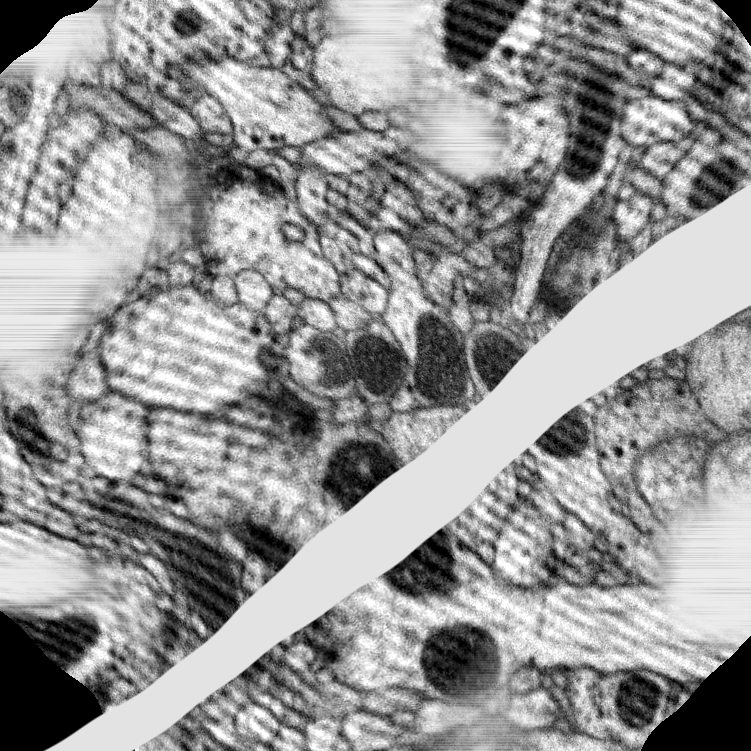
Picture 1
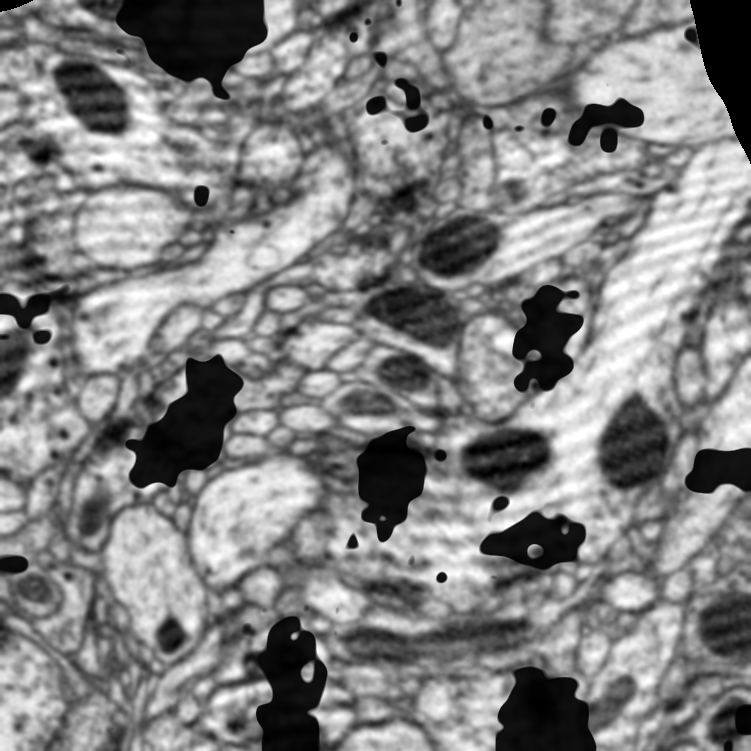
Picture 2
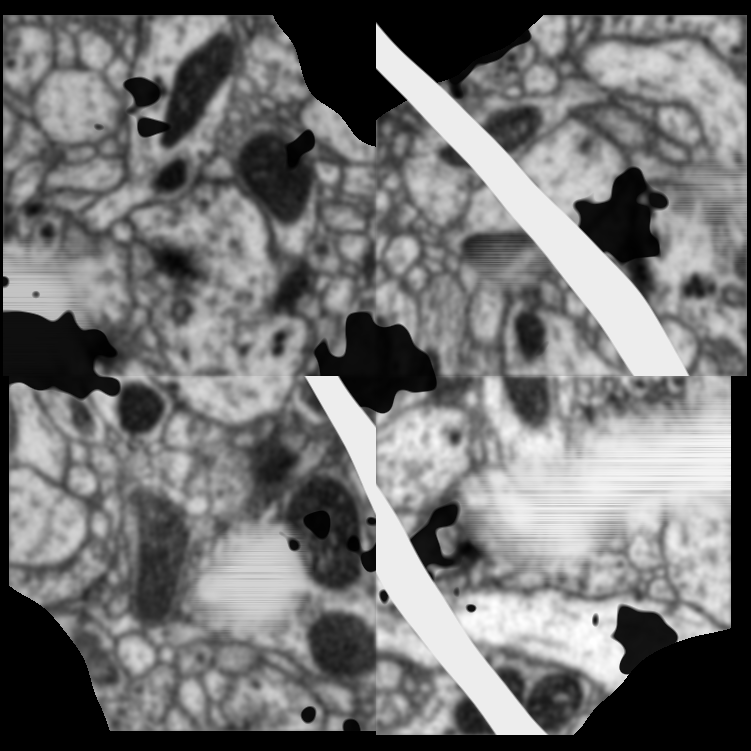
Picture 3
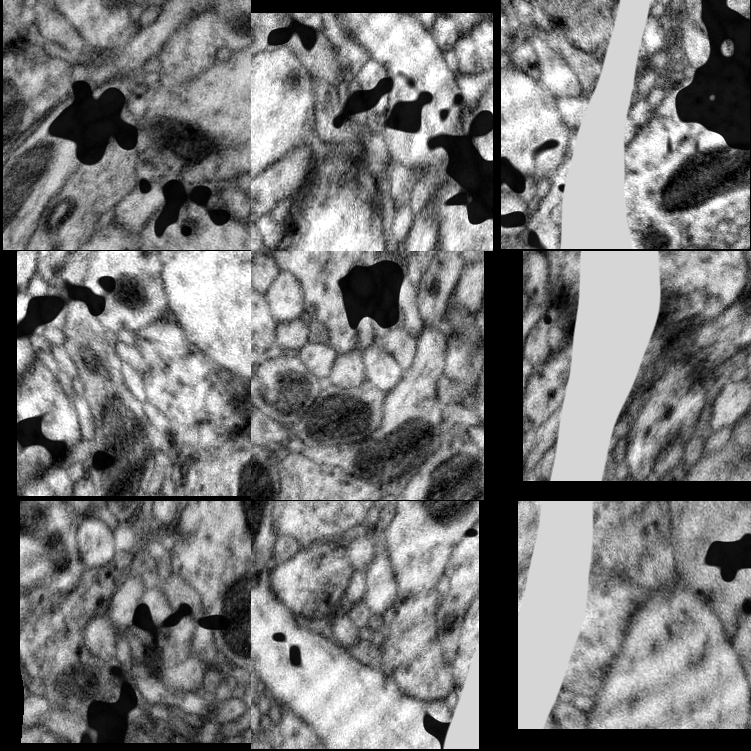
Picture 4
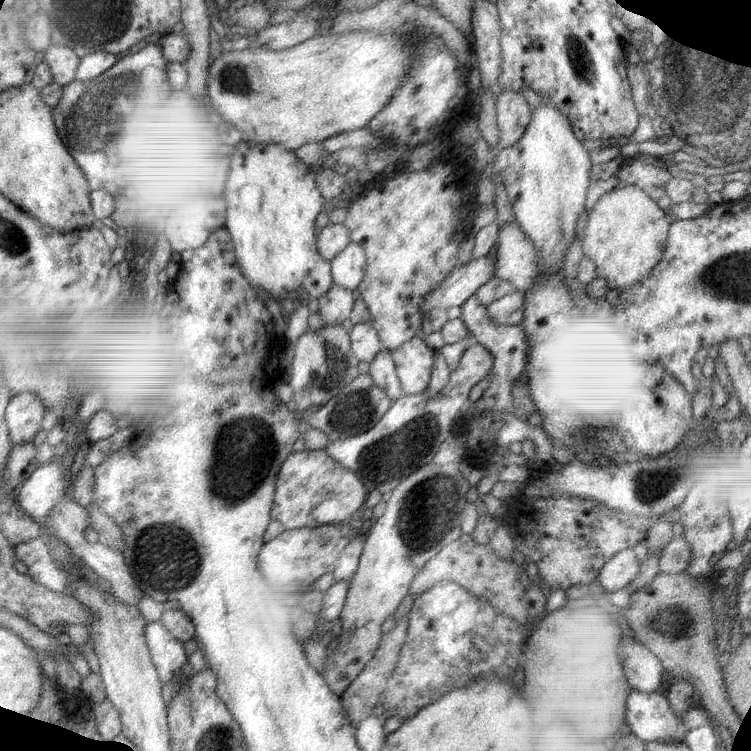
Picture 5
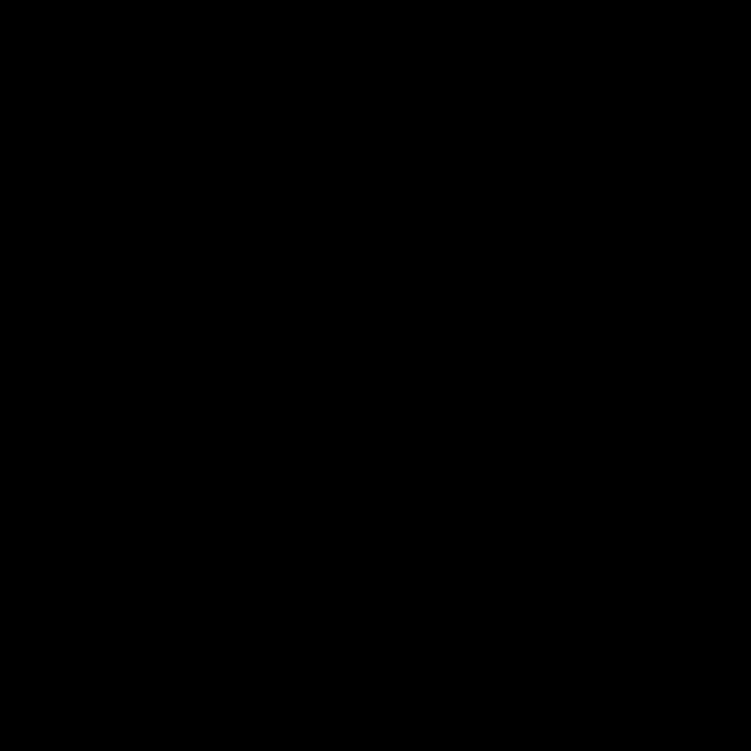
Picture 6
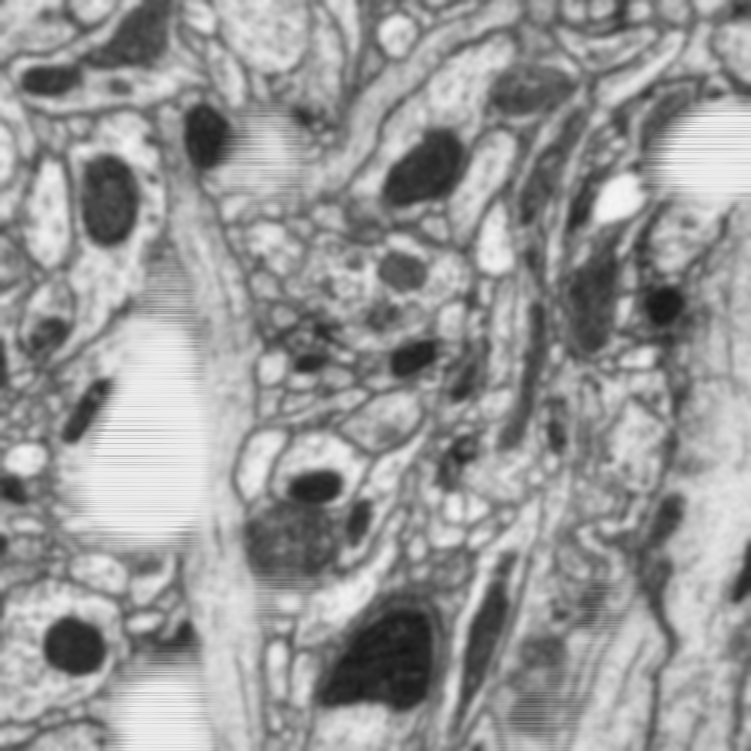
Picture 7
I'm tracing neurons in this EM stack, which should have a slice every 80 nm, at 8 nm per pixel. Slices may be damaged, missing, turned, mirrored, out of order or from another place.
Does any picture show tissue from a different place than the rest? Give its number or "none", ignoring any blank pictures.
7

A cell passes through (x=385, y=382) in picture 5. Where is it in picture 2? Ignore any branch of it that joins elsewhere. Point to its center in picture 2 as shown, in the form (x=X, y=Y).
(x=345, y=361)

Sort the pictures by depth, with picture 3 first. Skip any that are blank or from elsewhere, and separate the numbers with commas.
3, 4, 1, 5, 2

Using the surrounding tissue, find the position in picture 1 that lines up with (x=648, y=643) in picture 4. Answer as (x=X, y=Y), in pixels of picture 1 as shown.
(x=713, y=481)

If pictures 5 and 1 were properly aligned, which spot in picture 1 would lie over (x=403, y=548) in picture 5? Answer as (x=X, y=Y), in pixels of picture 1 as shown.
(x=577, y=463)

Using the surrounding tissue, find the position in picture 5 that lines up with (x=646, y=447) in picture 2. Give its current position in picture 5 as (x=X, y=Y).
(x=161, y=570)

